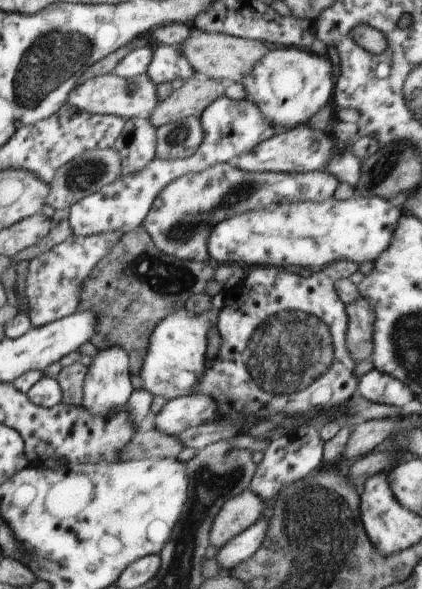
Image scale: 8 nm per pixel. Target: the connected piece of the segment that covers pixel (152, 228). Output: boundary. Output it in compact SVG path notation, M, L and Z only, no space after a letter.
M232 162L207 170L189 172L163 186L159 196L141 222L157 250L191 262L209 262L208 240L211 230L228 218L253 210L273 210L283 203L326 201L333 197L339 178L327 171L308 173L247 172Z

